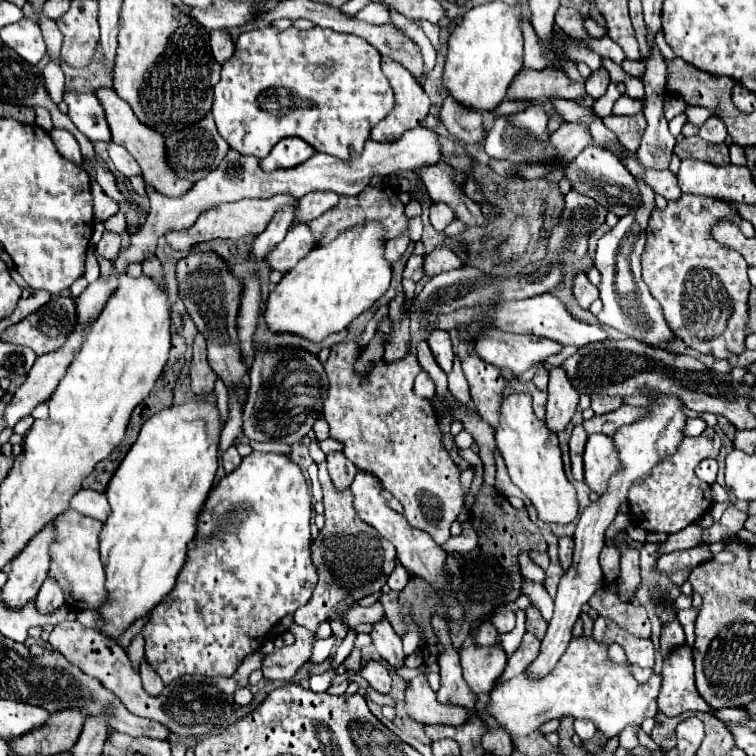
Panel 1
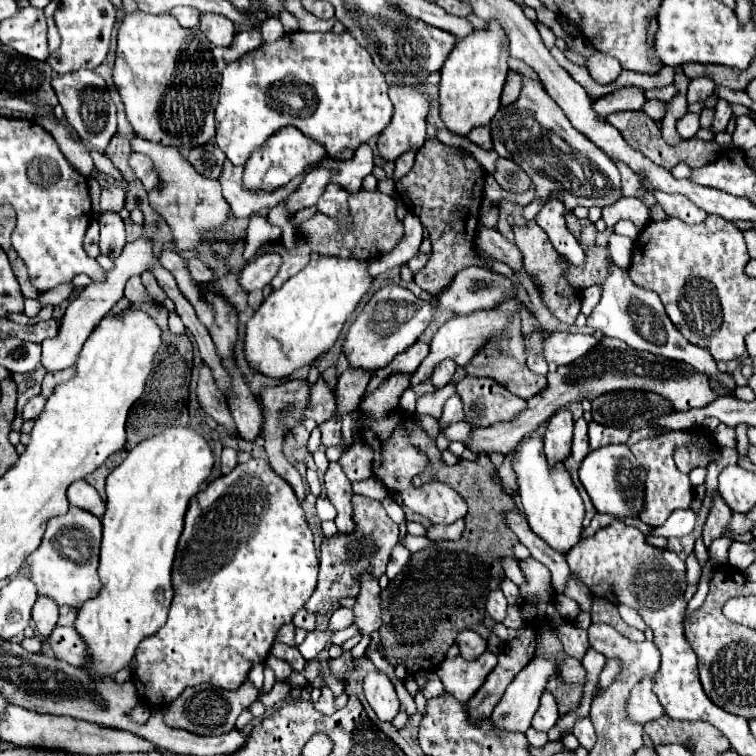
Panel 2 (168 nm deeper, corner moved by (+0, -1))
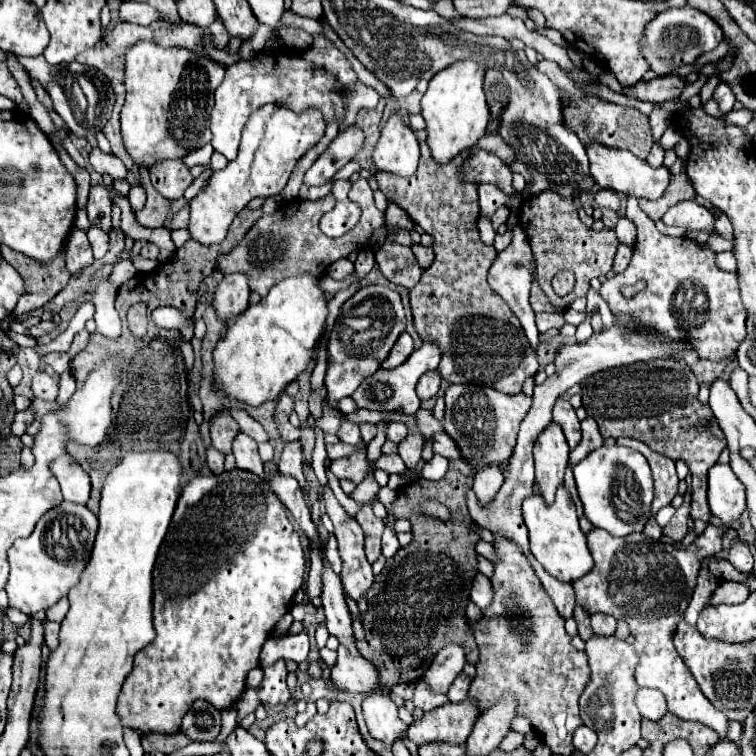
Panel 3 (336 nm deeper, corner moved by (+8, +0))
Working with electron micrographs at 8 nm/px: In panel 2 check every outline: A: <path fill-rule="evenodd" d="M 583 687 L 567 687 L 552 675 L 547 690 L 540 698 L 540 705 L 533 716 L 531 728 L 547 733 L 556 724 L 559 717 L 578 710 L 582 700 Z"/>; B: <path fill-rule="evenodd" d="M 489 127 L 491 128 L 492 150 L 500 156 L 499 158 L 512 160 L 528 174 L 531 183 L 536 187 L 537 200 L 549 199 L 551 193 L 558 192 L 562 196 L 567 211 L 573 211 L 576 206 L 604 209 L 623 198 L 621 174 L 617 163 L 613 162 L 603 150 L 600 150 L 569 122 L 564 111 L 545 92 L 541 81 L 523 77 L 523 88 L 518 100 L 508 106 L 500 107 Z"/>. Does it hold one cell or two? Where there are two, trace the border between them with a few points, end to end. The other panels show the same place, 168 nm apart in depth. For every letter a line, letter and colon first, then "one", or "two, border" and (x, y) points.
A: two, border (547, 688), (547, 691), (555, 700), (559, 716)
B: one

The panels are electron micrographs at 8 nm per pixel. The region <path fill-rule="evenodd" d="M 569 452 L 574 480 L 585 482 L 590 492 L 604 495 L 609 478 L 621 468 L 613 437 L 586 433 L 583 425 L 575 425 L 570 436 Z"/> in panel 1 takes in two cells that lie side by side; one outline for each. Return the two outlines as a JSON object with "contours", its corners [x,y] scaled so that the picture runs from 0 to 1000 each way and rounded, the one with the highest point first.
{"contours":[[[[761,562],[754,577],[753,598],[754,608],[757,611],[757,630],[759,635],[772,638],[772,616],[771,616],[771,599],[778,581],[771,562]]],[[[779,575],[771,599],[772,638],[780,651],[799,655],[806,648],[806,632],[821,619],[811,578]]]]}

